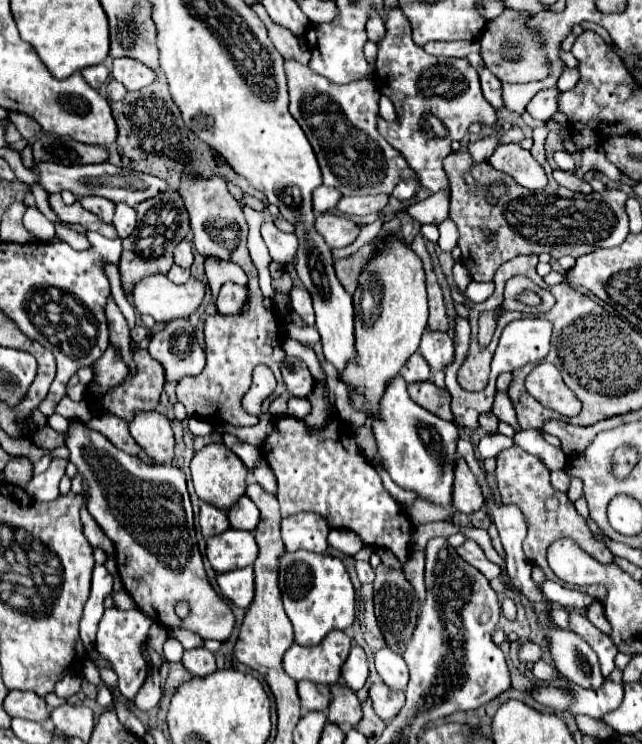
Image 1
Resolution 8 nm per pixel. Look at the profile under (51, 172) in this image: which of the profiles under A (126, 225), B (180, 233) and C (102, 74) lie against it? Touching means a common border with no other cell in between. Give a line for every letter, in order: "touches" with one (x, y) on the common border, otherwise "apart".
A: touches (126, 203)
B: touches (151, 198)
C: apart

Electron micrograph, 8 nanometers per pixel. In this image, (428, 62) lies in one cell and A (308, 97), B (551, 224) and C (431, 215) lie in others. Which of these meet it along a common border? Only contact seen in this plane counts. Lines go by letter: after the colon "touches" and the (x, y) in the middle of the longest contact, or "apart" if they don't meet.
A: touches (407, 162)
B: touches (445, 171)
C: touches (440, 190)

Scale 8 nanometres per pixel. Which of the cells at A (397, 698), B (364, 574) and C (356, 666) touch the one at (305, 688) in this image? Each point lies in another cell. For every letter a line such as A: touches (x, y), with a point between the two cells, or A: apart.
A: apart
B: apart
C: apart

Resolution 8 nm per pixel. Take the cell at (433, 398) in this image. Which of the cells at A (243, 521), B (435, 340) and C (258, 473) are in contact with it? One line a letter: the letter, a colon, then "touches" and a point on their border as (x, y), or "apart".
A: apart
B: touches (437, 386)
C: apart

